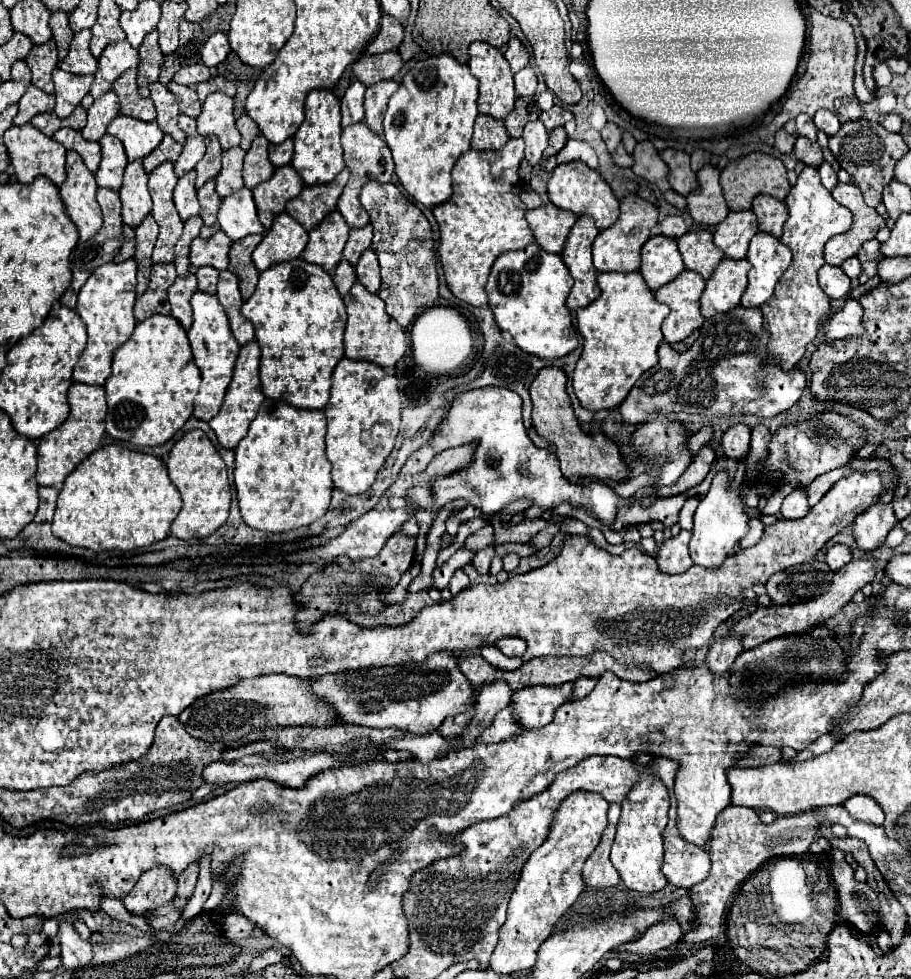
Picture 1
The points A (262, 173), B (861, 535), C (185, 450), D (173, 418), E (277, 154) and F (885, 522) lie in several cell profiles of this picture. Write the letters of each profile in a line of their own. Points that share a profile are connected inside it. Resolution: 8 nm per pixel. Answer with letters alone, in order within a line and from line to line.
A
B F
C
D
E

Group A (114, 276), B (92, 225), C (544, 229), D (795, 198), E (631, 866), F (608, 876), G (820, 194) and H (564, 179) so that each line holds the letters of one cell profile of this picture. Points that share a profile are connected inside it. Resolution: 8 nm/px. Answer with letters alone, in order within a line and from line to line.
A
B
C
D G
E
F
H

